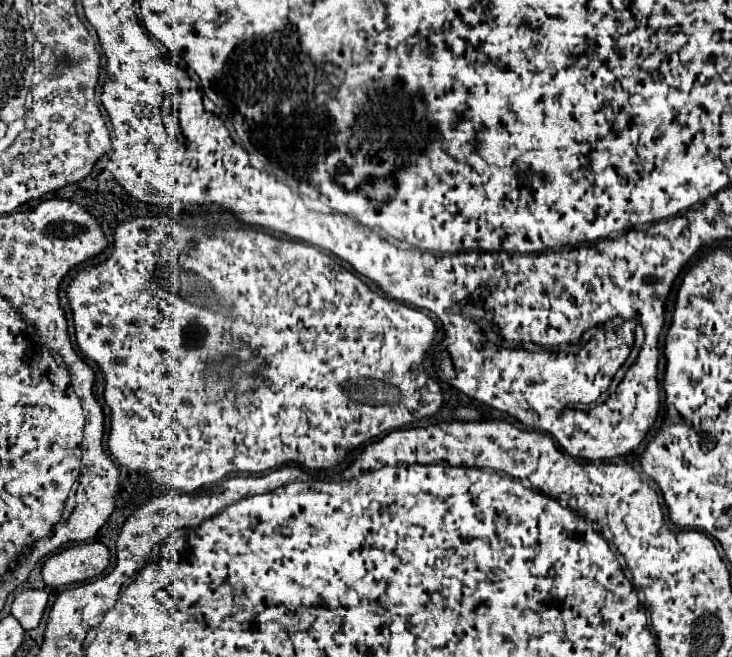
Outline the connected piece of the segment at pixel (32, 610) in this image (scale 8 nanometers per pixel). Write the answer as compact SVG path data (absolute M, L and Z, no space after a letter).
M24 590L12 602L12 616L22 624L24 630L32 630L40 624L48 604L44 590Z

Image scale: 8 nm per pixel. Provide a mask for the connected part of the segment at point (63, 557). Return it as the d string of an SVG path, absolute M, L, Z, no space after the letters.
M84 542L64 548L44 562L42 578L46 586L60 588L100 576L110 562L108 548L100 542Z

